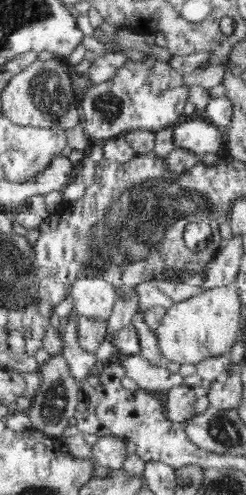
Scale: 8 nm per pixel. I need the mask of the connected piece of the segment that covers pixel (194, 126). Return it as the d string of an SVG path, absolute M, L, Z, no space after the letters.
M188 118L173 127L173 144L197 157L203 157L206 153L217 154L225 145L221 131L215 125Z

